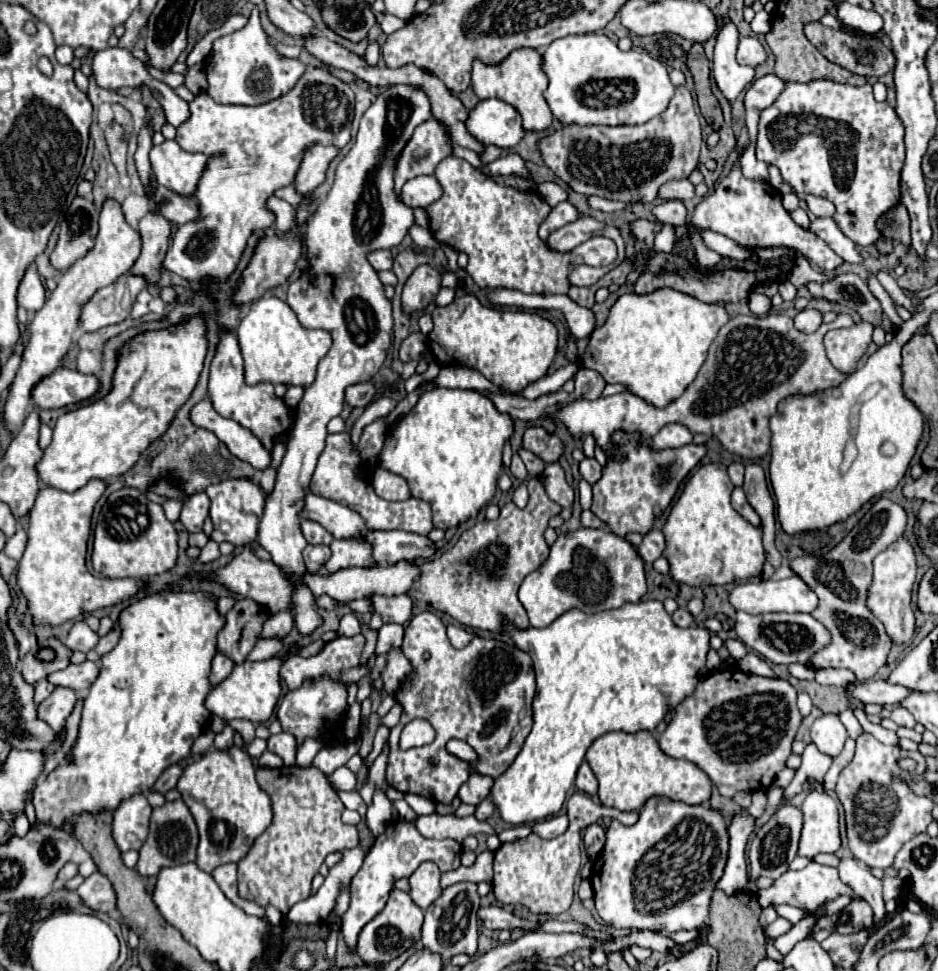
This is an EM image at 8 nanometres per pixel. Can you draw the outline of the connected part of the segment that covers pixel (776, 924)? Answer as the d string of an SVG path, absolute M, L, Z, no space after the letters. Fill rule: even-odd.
M776 918L776 920L766 928L766 932L768 932L770 938L778 938L780 934L788 932L790 928L792 928L792 924L790 924L786 918Z

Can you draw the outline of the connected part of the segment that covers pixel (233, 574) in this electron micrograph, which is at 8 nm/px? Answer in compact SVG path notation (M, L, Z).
M246 548L242 554L238 554L228 566L220 568L218 570L218 580L222 584L226 584L226 588L230 588L232 592L248 596L248 598L256 600L258 604L264 604L272 612L294 610L292 596L296 592L296 586L294 586L292 578L288 574L284 574L284 570L278 564L274 564L272 560L260 560L250 548Z

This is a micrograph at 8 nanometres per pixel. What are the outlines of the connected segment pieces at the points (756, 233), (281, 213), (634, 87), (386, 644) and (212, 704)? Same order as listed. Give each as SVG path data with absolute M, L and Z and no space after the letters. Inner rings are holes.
M736 166L718 184L714 194L708 194L696 206L690 222L694 226L698 226L698 228L708 228L708 230L720 232L720 234L736 240L738 244L742 244L742 246L746 246L750 250L762 248L762 246L788 246L788 248L796 248L814 266L818 266L822 270L834 270L836 266L842 264L840 256L836 256L836 252L832 252L832 248L828 248L828 244L824 244L824 240L820 240L810 230L800 228L790 218L790 214L782 208L782 194L780 194L780 190L776 190L774 186L770 186L766 182L746 180L742 176L742 172L740 172L740 166Z
M270 196L268 202L266 202L266 208L274 214L274 218L276 218L274 226L278 230L286 230L288 232L288 228L294 226L294 208L288 202L284 202L284 200L276 198L276 196Z
M578 34L578 36L566 36L554 40L544 50L544 72L550 78L548 90L544 92L544 98L554 114L562 124L608 124L608 126L620 126L620 124L644 124L650 118L658 116L668 108L668 102L674 94L674 86L668 78L668 72L664 64L654 60L648 52L622 52L616 42L612 42L606 34Z
M384 624L378 630L378 644L376 644L376 654L388 652L392 648L400 648L404 638L404 626L398 624Z
M280 656L264 660L264 662L246 660L244 664L234 666L232 674L228 676L228 680L224 680L224 684L216 686L208 694L206 708L214 716L220 716L220 718L226 718L226 720L240 718L240 720L250 720L254 724L264 724L272 716L272 712L276 708L276 702L280 698L280 692L282 692L280 666L282 666L282 658Z

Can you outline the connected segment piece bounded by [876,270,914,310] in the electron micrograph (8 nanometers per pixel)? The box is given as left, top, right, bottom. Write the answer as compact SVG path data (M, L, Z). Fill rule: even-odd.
M878 272L876 274L876 278L878 278L878 282L884 286L884 290L894 298L894 302L896 304L900 304L900 306L904 306L906 310L912 310L914 308L914 304L912 304L912 300L910 298L906 298L904 294L902 294L902 290L900 290L900 286L896 284L896 280L888 274L888 272Z

